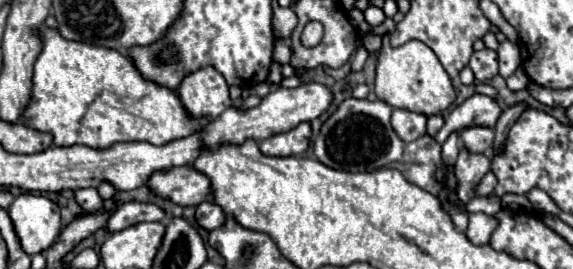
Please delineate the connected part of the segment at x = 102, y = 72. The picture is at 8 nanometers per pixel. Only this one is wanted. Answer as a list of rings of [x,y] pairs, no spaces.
[[[48,26],[40,28],[40,38],[44,46],[34,64],[32,98],[28,108],[24,110],[24,120],[34,130],[50,132],[54,136],[56,146],[88,144],[90,148],[108,148],[108,144],[118,144],[124,140],[164,146],[172,140],[182,140],[186,136],[200,132],[200,118],[190,116],[184,110],[176,92],[142,78],[132,60],[128,60],[124,54],[110,48],[66,40],[60,36],[56,28]]]

